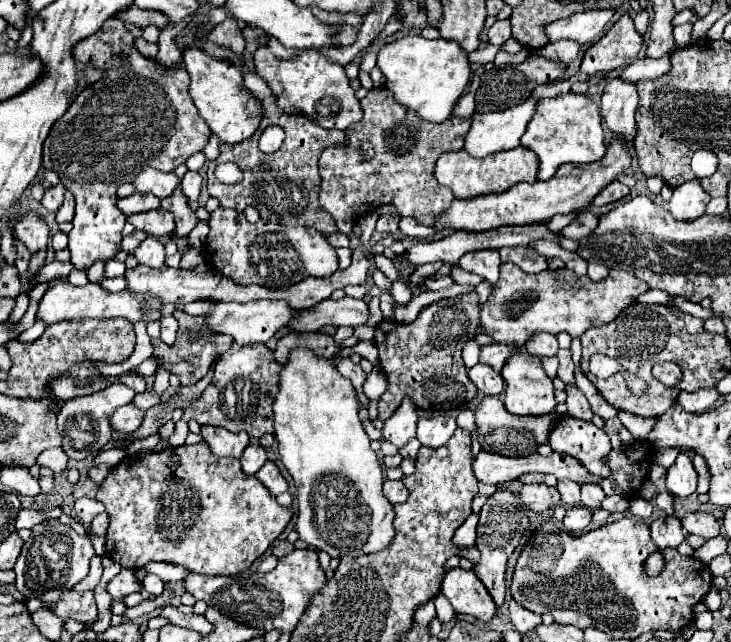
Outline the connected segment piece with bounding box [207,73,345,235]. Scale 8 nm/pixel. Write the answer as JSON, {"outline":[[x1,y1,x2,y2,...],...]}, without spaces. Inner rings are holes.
{"outline":[[245,73,243,79,245,79,245,87,251,91,251,95,257,97,257,101,261,101,263,119,261,119,257,133,253,137,249,137,249,141,245,141,245,143,241,141,237,145,225,145,225,143,219,145,221,153,217,159,209,161,209,169,207,169,209,195,217,197,221,201,221,207,229,207,235,211,243,211,247,205,253,205,259,209,259,213,265,221,277,221,283,225,313,227,323,235,337,231,335,219,331,217,329,211,325,211,319,205,319,199,317,199,319,191,321,191,321,177,317,171,317,161,327,145,335,145,335,143,345,141,345,131,323,129,321,125,307,119,305,115,287,115,287,113,279,111,273,105,271,93,267,95,269,89,265,85,265,81,261,81,261,77,257,77,255,73],[269,125,279,125,285,131,285,141,283,141,281,149,271,153,271,155,261,153,257,147,259,135],[225,161,233,161,241,167,243,179,239,183,223,185,215,179,215,175,213,175,215,167,219,163,225,163]]}

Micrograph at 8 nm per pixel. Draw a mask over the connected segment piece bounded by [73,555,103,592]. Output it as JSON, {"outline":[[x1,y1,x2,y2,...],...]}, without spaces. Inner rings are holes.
{"outline":[[95,555,94,558,92,558,88,575,74,586,73,589,75,591,83,592,86,590,94,590,96,585,99,583,103,572,103,566,101,564,102,558,98,557,100,556]]}

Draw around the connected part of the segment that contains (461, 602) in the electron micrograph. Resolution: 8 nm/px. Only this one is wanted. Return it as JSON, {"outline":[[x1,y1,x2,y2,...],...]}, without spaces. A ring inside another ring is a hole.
{"outline":[[449,569,445,573,441,593,447,597,447,601,453,605,457,613,473,615,477,621,491,621,497,607,493,605,493,599,489,597,489,591,481,583,479,577,475,577,475,571,469,569]]}

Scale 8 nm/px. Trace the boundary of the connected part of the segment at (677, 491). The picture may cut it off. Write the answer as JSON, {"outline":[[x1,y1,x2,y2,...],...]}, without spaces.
{"outline":[[679,453,679,457,675,459,675,463,667,469,665,483,667,483,667,491,671,495,689,497,691,493,695,493,697,473,693,469,691,459,685,453]]}

